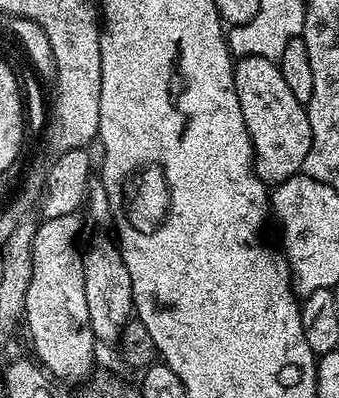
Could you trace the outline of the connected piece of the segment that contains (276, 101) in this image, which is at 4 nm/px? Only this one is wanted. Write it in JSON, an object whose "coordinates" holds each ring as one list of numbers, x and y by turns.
{"coordinates":[[255,56,241,57,234,65,236,98,240,98,240,110,244,114,244,126,254,147,254,172,267,186,282,184,288,178,299,175,306,167,308,150,312,146,312,126,306,113,306,105,301,104,284,82,277,63]]}

